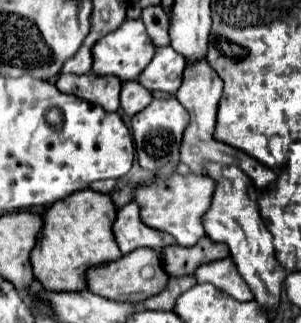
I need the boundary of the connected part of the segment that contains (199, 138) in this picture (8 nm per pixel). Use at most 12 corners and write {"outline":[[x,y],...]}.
{"outline":[[205,58],[185,66],[175,98],[191,122],[181,162],[207,176],[205,162],[241,168],[259,192],[277,172],[213,140],[223,82]]}

